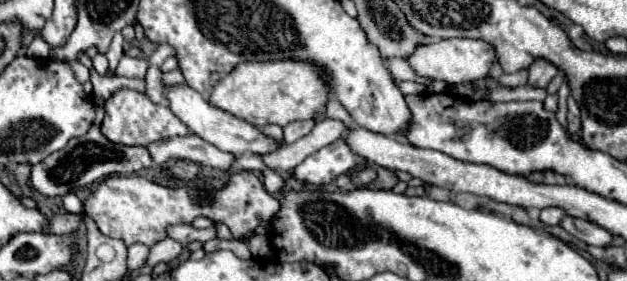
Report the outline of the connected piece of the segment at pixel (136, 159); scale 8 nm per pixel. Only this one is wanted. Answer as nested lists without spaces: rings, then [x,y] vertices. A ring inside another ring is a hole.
[[[93,125],[85,135],[69,139],[69,143],[61,151],[55,151],[45,161],[33,165],[31,185],[41,195],[47,195],[47,197],[61,195],[63,197],[75,191],[77,187],[85,187],[97,179],[105,179],[109,175],[133,175],[147,167],[153,167],[153,159],[149,157],[149,151],[145,147],[113,145],[101,135],[99,125]]]

